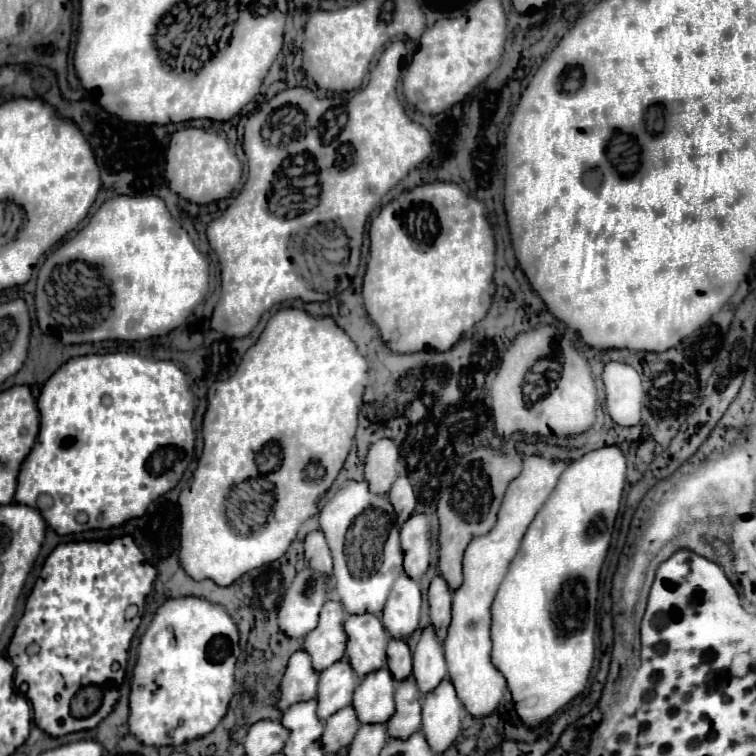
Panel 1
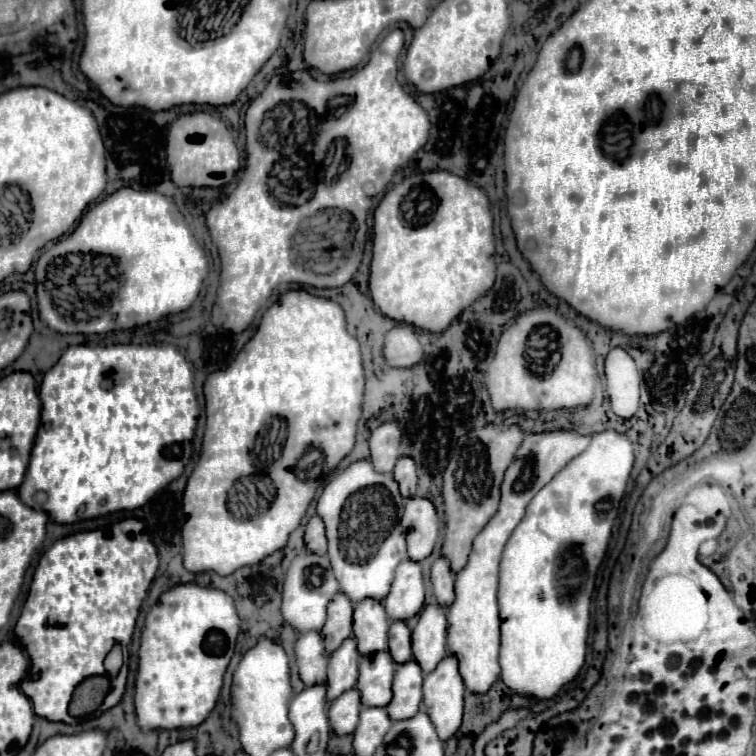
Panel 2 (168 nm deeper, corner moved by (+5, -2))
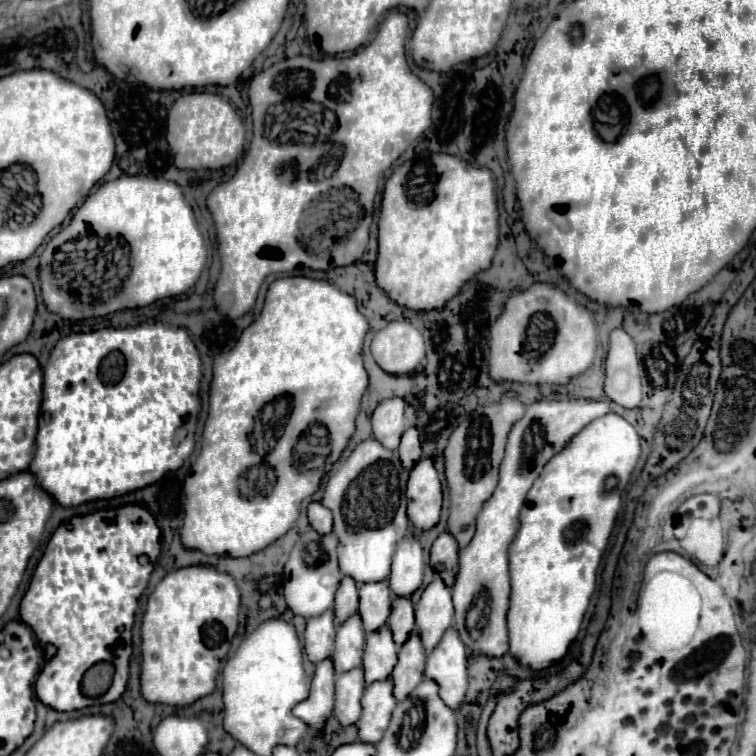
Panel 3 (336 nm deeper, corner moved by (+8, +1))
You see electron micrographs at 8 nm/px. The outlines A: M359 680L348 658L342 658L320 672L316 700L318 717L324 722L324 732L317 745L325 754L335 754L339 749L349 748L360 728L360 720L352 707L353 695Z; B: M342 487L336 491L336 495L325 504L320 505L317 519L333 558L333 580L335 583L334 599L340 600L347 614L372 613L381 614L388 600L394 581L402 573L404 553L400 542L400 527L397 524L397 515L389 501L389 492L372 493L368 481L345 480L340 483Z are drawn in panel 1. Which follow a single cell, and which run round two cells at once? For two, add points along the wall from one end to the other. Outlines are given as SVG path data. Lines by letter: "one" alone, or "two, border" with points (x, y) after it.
A: two, border (351, 704), (339, 708), (323, 720)
B: one

